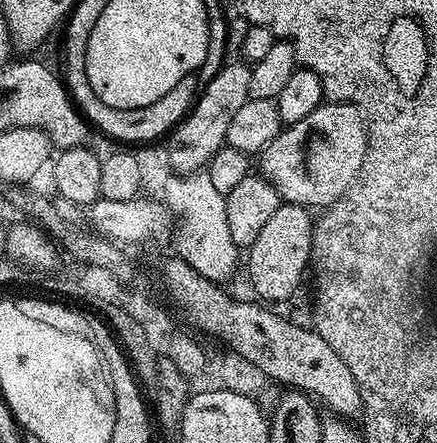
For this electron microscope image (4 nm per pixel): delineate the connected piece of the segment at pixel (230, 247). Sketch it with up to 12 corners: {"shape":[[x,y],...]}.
{"shape":[[206,169],[170,176],[178,257],[216,284],[240,265]]}

